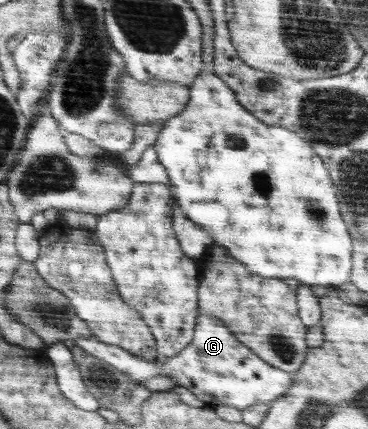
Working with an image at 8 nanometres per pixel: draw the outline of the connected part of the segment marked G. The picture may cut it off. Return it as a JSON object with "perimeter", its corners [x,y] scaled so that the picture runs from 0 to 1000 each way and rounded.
{"perimeter":[[[541,734],[533,744],[524,793],[484,828],[451,848],[397,841],[359,830],[321,804],[277,800],[258,786],[204,790],[204,804],[253,832],[266,832],[364,888],[399,886],[424,876],[470,879],[486,897],[505,902],[543,935],[576,946],[625,946],[658,958],[693,939],[734,939],[766,925],[799,888],[799,876],[758,858],[739,855],[712,832],[693,828],[677,809],[652,800],[620,758],[587,739]]]}

